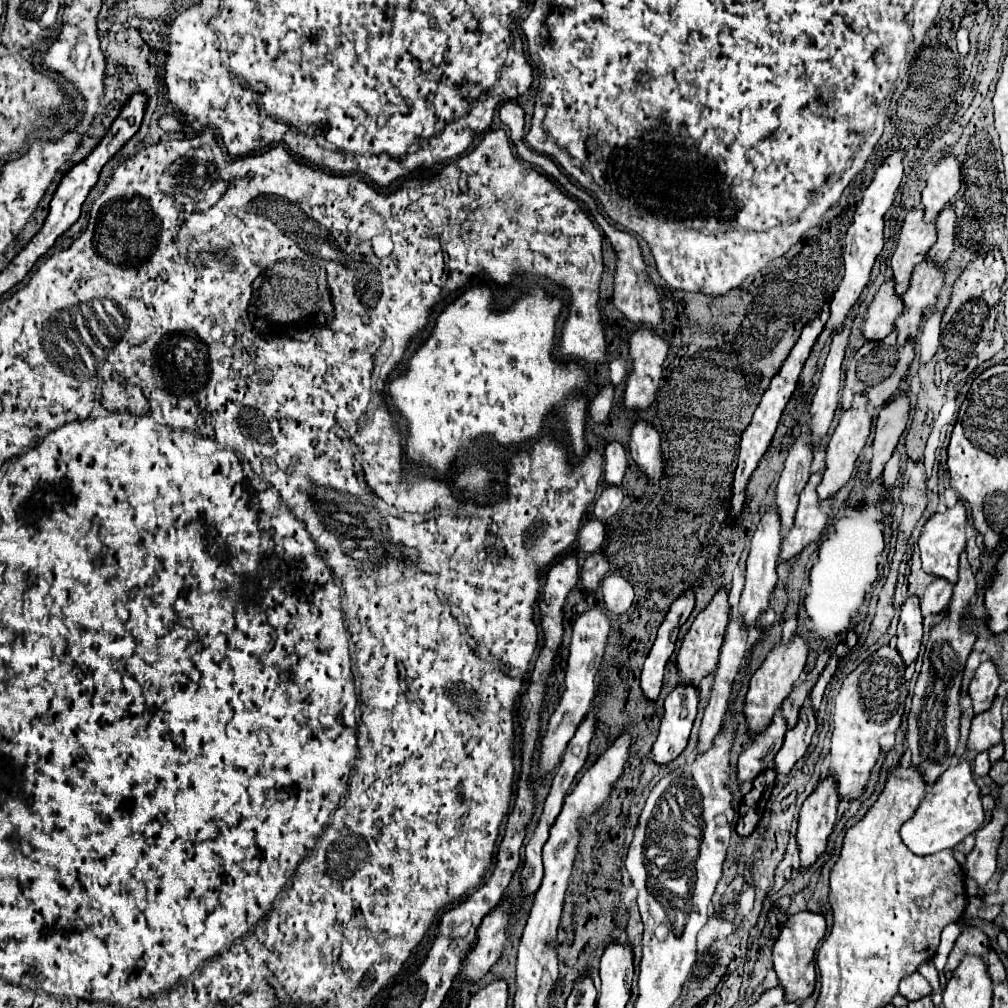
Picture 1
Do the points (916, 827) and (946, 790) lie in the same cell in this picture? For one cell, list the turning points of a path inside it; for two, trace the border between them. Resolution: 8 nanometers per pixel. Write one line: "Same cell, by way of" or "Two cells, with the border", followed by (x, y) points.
Same cell, by way of (920, 821), (930, 810)

